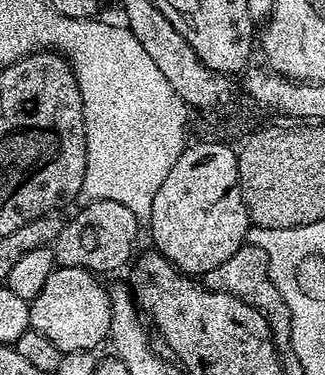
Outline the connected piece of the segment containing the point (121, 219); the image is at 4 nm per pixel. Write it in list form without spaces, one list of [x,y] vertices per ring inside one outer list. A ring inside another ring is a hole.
[[[91,200],[81,206],[83,208],[71,220],[63,223],[60,234],[54,239],[55,265],[59,268],[84,268],[95,274],[114,272],[127,263],[126,268],[135,255],[134,243],[138,240],[140,222],[136,214],[132,214],[128,206],[120,206],[120,202],[107,200]]]

